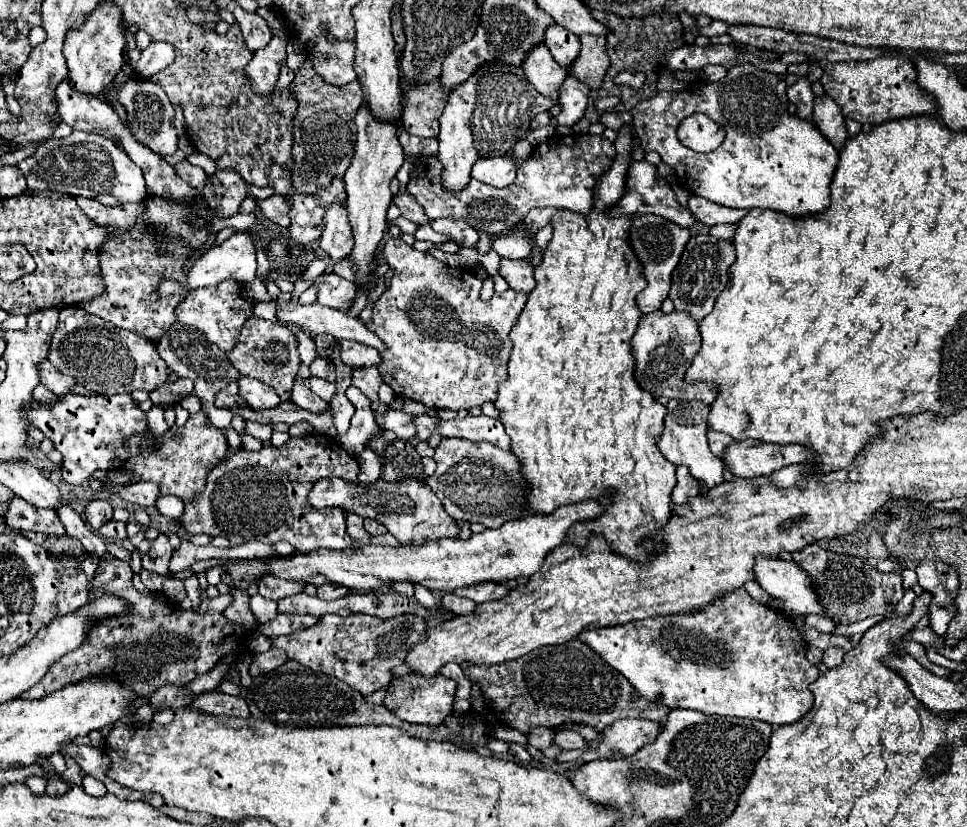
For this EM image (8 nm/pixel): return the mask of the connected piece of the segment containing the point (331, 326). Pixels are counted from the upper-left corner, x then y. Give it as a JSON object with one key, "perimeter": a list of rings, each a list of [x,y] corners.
{"perimeter":[[[293,302],[279,304],[277,318],[299,324],[307,328],[313,336],[331,334],[335,340],[355,340],[365,346],[377,348],[381,354],[383,350],[387,350],[387,346],[383,346],[383,340],[377,334],[371,334],[371,330],[367,330],[367,326],[359,318],[351,318],[345,312],[321,306],[319,302],[307,306]]]}

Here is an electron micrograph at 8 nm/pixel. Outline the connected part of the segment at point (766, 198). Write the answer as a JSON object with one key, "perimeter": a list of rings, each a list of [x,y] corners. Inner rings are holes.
{"perimeter":[[[737,64],[731,66],[727,70],[727,76],[717,82],[693,82],[689,84],[689,88],[681,92],[659,92],[649,100],[639,102],[631,110],[633,130],[643,150],[657,152],[661,160],[675,170],[685,188],[689,188],[693,194],[709,202],[729,208],[749,208],[749,210],[761,206],[793,216],[817,214],[819,210],[825,210],[829,206],[829,184],[839,162],[839,152],[815,128],[815,124],[803,118],[799,120],[797,114],[789,114],[787,110],[789,100],[785,90],[787,84],[779,74],[765,72],[753,64]],[[697,112],[709,116],[725,130],[723,144],[709,154],[693,152],[691,148],[685,148],[677,138],[677,128],[681,120]]]}

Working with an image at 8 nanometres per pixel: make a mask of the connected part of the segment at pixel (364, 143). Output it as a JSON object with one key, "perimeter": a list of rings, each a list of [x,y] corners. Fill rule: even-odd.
{"perimeter":[[[361,104],[355,116],[355,126],[357,126],[355,156],[343,178],[347,184],[347,210],[349,210],[349,220],[353,226],[353,238],[355,238],[351,260],[359,268],[357,284],[367,284],[371,280],[371,270],[375,268],[373,252],[377,250],[383,238],[383,232],[387,228],[385,214],[393,198],[389,186],[397,170],[403,164],[403,150],[397,140],[397,128],[399,128],[397,122],[379,122],[365,104]]]}

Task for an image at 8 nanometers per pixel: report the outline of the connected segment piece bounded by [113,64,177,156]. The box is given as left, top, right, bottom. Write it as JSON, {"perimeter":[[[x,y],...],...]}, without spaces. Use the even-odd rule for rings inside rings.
{"perimeter":[[[123,64],[123,72],[127,74],[127,82],[121,90],[117,90],[113,94],[113,98],[125,106],[127,116],[129,116],[129,126],[131,126],[131,134],[135,134],[135,138],[139,138],[139,142],[143,142],[143,146],[147,146],[149,150],[155,150],[155,154],[159,156],[171,156],[177,152],[177,132],[173,126],[173,104],[167,100],[165,92],[155,86],[153,82],[141,84],[141,78],[135,78],[135,70],[129,64]]]}

